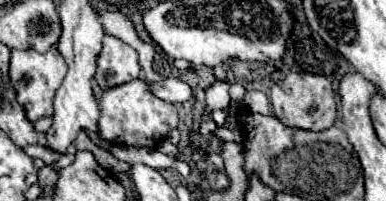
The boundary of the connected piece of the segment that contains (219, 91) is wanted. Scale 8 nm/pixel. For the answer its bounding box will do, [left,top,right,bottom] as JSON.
[201,79,231,121]

